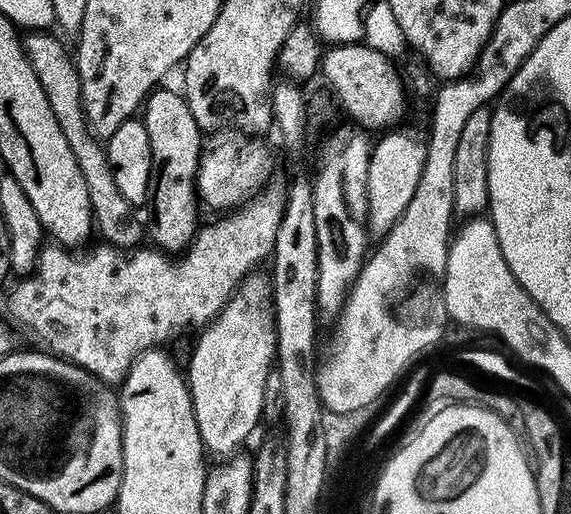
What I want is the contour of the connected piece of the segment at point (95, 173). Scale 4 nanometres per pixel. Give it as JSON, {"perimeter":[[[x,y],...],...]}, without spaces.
{"perimeter":[[[33,29],[23,35],[24,51],[30,60],[30,68],[38,72],[38,81],[42,84],[42,92],[46,92],[46,100],[50,100],[50,109],[54,111],[54,120],[58,120],[58,128],[62,128],[62,136],[70,144],[70,152],[74,152],[74,160],[78,160],[78,168],[82,168],[82,176],[86,176],[86,190],[90,192],[92,217],[105,243],[117,248],[132,248],[140,238],[140,226],[136,223],[134,208],[118,192],[118,184],[114,184],[114,172],[108,163],[108,151],[105,143],[92,134],[87,124],[82,104],[82,88],[80,77],[76,71],[73,55],[47,29]]]}

